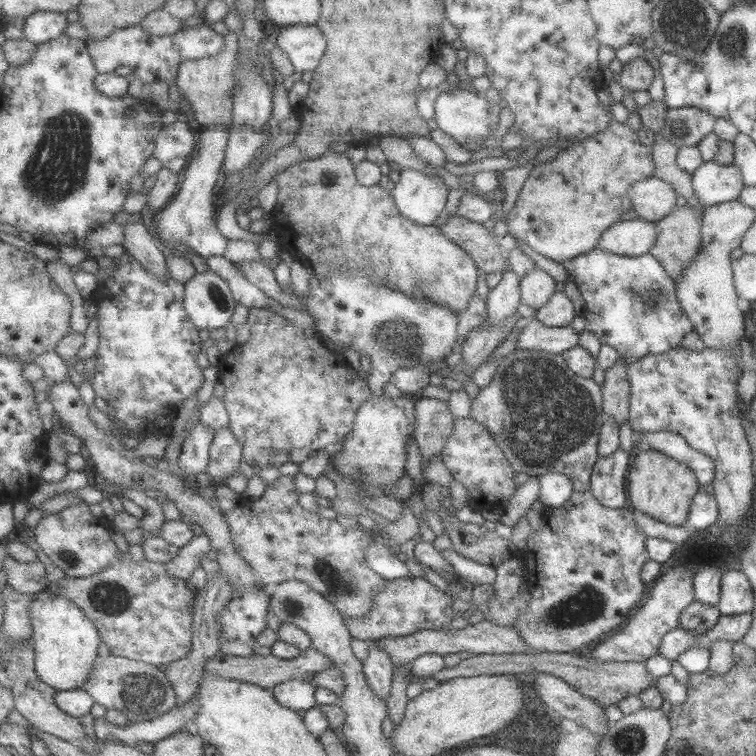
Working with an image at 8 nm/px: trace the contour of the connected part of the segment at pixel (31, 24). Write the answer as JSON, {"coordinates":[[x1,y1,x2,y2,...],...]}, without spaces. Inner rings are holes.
{"coordinates":[[41,11,30,16,23,32,28,40,41,45,64,35,68,24,66,13]]}

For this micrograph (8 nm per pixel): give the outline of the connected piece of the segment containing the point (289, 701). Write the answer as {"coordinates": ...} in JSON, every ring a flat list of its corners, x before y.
{"coordinates":[[292,679,275,688,275,696,287,708,309,711,319,705,319,687,310,680]]}

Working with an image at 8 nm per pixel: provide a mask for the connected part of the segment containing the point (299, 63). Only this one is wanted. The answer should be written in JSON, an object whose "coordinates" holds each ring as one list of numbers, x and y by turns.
{"coordinates":[[318,26,284,27,277,40,294,64,297,72,315,72,328,50,328,37]]}

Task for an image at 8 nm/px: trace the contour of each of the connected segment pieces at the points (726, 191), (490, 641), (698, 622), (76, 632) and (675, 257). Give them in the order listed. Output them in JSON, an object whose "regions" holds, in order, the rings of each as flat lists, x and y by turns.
{"regions":[[[716,161,703,162,692,175,693,189,705,208,713,204,739,200,745,187,742,171,734,165]],[[486,619,476,625,469,624,463,629,445,628,442,630,424,629,408,636,389,636,381,638,378,642,374,640,372,644,379,644,385,650,398,667,409,662,416,662,424,654,438,653,444,656,460,652,470,654,514,654,532,652,531,648,523,642,519,634,512,625,498,626]],[[694,600,679,614,679,627,689,630,691,634,704,634,718,622,721,615,717,606]],[[49,589,36,596,31,611,35,626,38,674,42,680,60,691,84,688,99,659,103,641,101,629,85,609,69,597,55,594]],[[685,205,656,222,658,239,650,254,677,280,701,251,703,211]]]}

